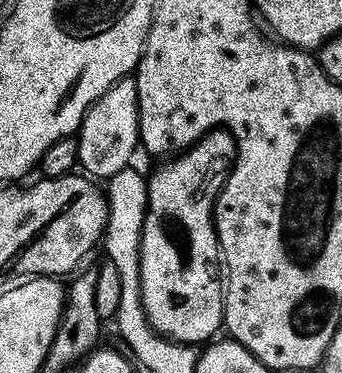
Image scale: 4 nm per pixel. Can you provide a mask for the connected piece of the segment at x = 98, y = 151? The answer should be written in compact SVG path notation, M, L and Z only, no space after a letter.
M136 78L120 79L107 89L85 111L81 126L75 135L79 145L77 161L86 176L97 181L108 181L119 169L130 166L133 150L139 147L137 130L137 81Z

